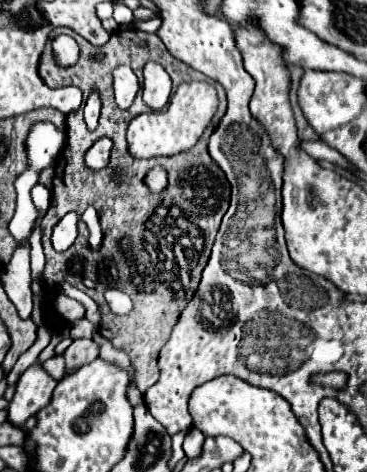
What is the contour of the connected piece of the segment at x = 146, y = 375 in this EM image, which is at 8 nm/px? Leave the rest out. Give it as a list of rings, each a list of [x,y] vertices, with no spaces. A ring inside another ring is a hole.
[[[59,27],[53,29],[49,35],[49,41],[45,45],[45,51],[41,55],[39,75],[45,81],[47,87],[67,87],[75,85],[83,91],[83,99],[91,95],[91,91],[97,91],[101,97],[101,117],[99,127],[95,131],[89,131],[83,121],[83,109],[69,113],[67,117],[67,147],[63,149],[61,157],[65,159],[65,167],[59,169],[59,175],[53,183],[53,209],[55,217],[63,217],[67,211],[83,213],[89,205],[93,205],[101,213],[101,229],[103,229],[103,243],[99,249],[89,247],[89,229],[85,223],[79,223],[79,235],[75,243],[63,251],[57,253],[51,243],[51,231],[53,229],[41,229],[41,241],[47,257],[47,265],[43,271],[45,287],[59,287],[61,283],[71,283],[77,289],[83,289],[91,299],[95,299],[101,307],[101,327],[99,333],[113,343],[115,349],[125,351],[131,359],[133,367],[133,379],[137,387],[145,393],[151,385],[159,379],[159,367],[157,357],[161,347],[167,343],[171,329],[181,313],[181,307],[193,297],[193,291],[197,289],[197,283],[201,279],[201,271],[207,265],[207,259],[211,255],[211,247],[215,243],[215,235],[219,231],[221,219],[229,207],[231,199],[231,185],[221,171],[221,167],[215,165],[211,159],[207,145],[209,137],[201,137],[197,141],[197,147],[193,151],[187,151],[185,155],[173,155],[173,157],[157,157],[151,161],[137,161],[129,155],[127,143],[125,143],[125,127],[127,123],[143,113],[149,111],[141,97],[135,99],[131,109],[121,111],[115,105],[113,99],[113,69],[119,65],[129,65],[139,79],[143,79],[141,71],[147,61],[155,61],[163,65],[163,69],[171,75],[173,87],[177,87],[183,81],[211,81],[199,71],[193,71],[189,65],[175,59],[161,39],[151,33],[143,33],[137,29],[119,29],[111,35],[111,39],[95,47],[77,33],[71,35],[81,47],[81,59],[77,65],[61,69],[53,61],[51,53],[51,41],[55,35],[67,33],[71,35],[71,29]],[[105,53],[103,59],[97,59],[95,55]],[[93,137],[109,137],[113,141],[111,149],[111,163],[107,171],[93,171],[85,165],[85,153],[93,145]],[[113,167],[121,167],[121,179],[119,183],[113,183]],[[155,167],[171,167],[171,181],[165,193],[153,195],[145,183],[145,173]],[[83,279],[95,281],[95,289],[89,289],[83,285]],[[115,287],[125,291],[135,307],[129,315],[121,317],[109,311],[103,293],[105,289]]]

